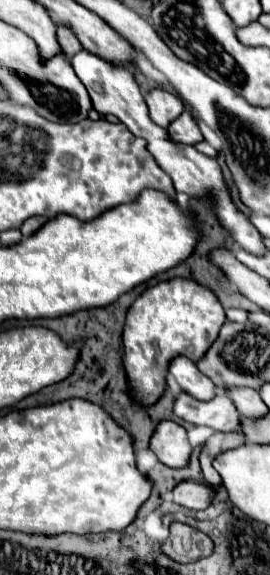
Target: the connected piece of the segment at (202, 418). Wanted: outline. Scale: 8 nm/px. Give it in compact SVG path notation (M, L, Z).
M179 395L175 401L175 415L193 423L193 425L205 425L221 433L239 431L241 417L235 409L233 401L227 395L215 395L211 403L199 403L197 399L191 399L189 395Z

